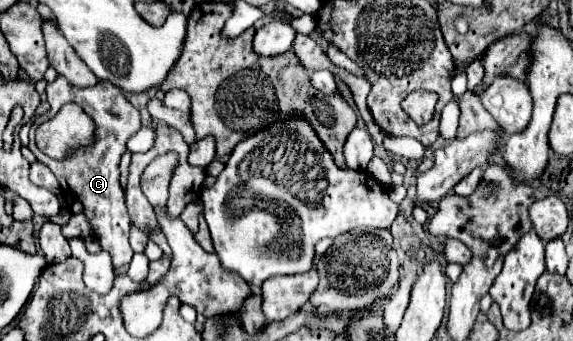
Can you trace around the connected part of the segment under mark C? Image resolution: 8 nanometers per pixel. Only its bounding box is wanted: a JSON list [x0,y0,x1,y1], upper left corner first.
[29,77,141,269]

